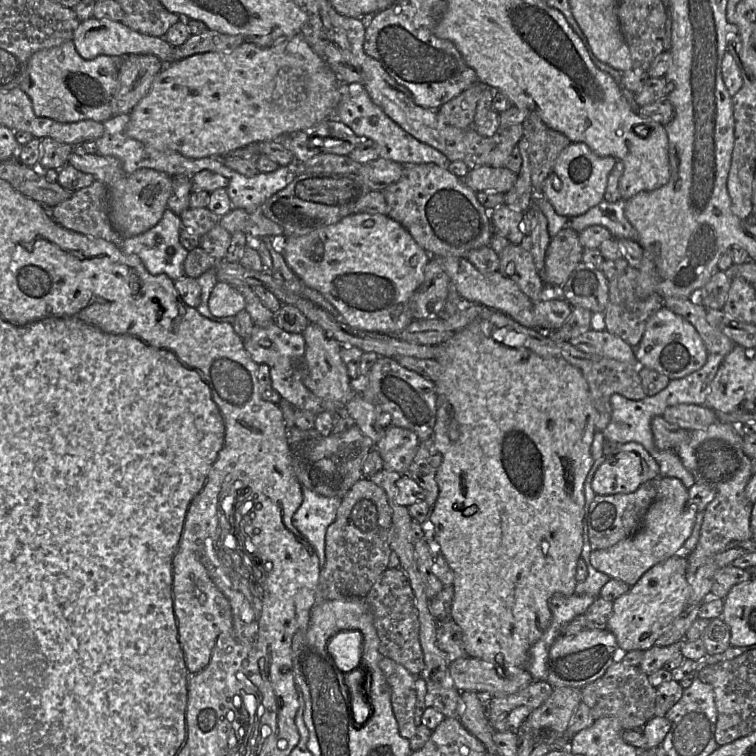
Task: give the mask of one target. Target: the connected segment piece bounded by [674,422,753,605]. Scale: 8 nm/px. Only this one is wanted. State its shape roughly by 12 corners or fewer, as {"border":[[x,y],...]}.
{"border":[[738,426],[690,431],[674,449],[715,491],[687,555],[688,605],[710,597],[714,562],[752,537],[753,474]]}

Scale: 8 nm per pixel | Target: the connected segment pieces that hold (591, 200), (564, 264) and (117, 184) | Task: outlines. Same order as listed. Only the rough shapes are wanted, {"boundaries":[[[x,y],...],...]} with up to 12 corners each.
{"boundaries":[[[571,142],[541,193],[558,215],[603,200],[612,156]],[[560,230],[545,253],[543,282],[559,289],[582,262],[579,233]],[[138,169],[109,187],[109,219],[123,238],[154,227],[173,178]]]}

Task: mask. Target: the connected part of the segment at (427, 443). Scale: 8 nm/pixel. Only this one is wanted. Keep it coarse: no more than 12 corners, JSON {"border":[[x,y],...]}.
{"border":[[421,441],[407,476],[424,490],[431,511],[439,494],[442,457]]}

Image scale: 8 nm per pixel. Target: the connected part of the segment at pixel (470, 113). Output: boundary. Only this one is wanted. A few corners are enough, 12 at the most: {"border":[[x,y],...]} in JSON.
{"border":[[477,82],[439,107],[440,121],[474,126],[487,86]]}

